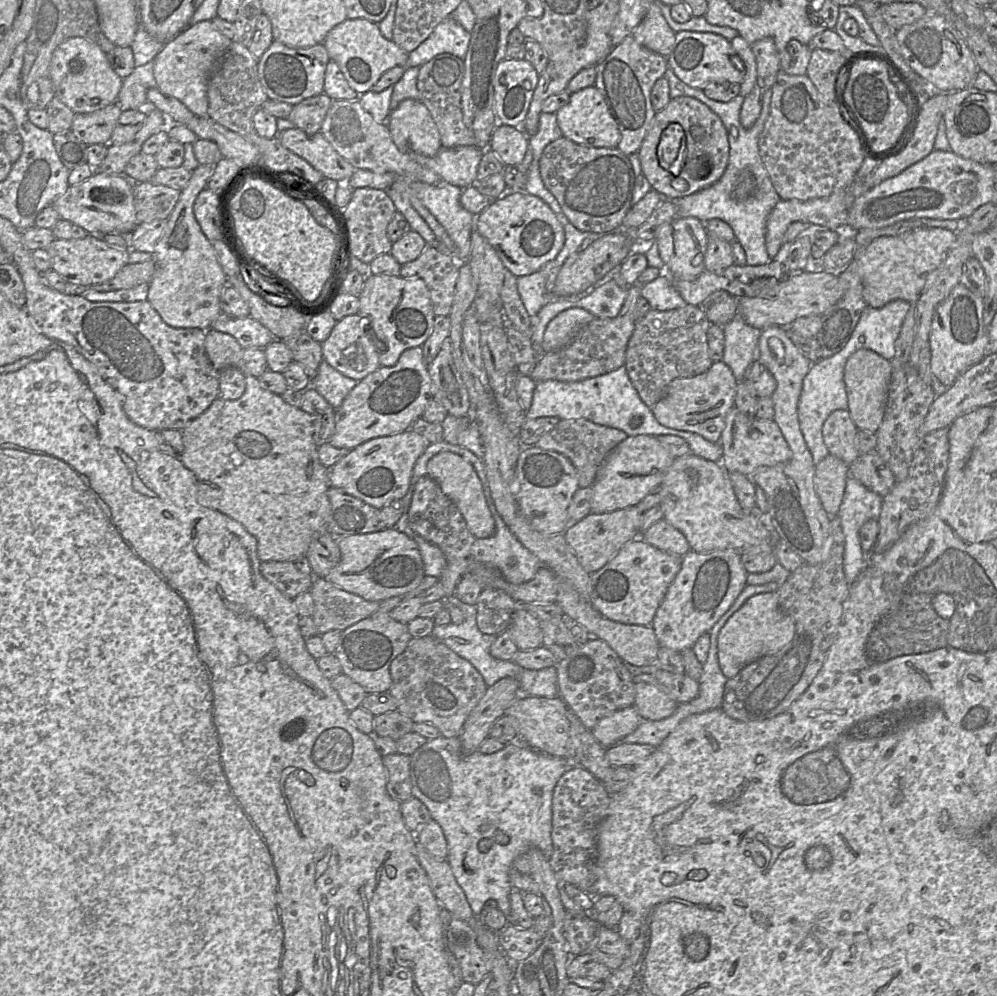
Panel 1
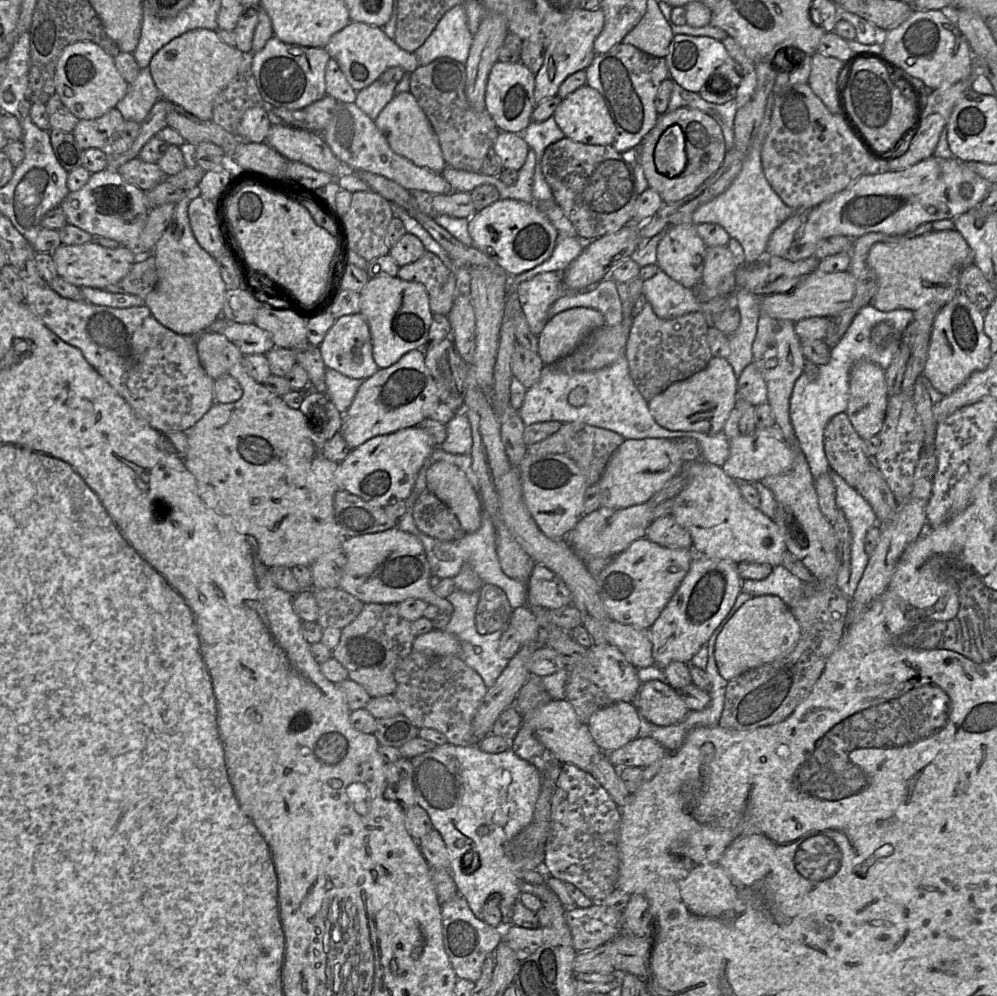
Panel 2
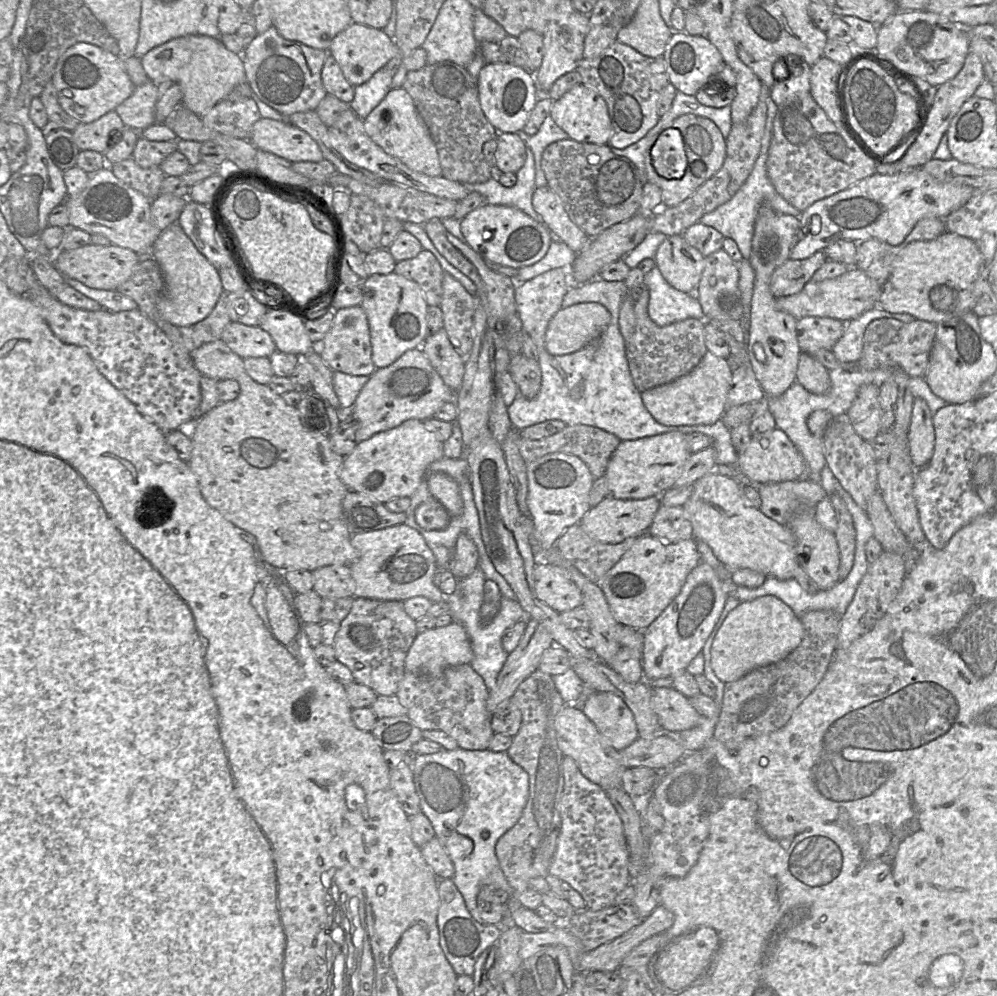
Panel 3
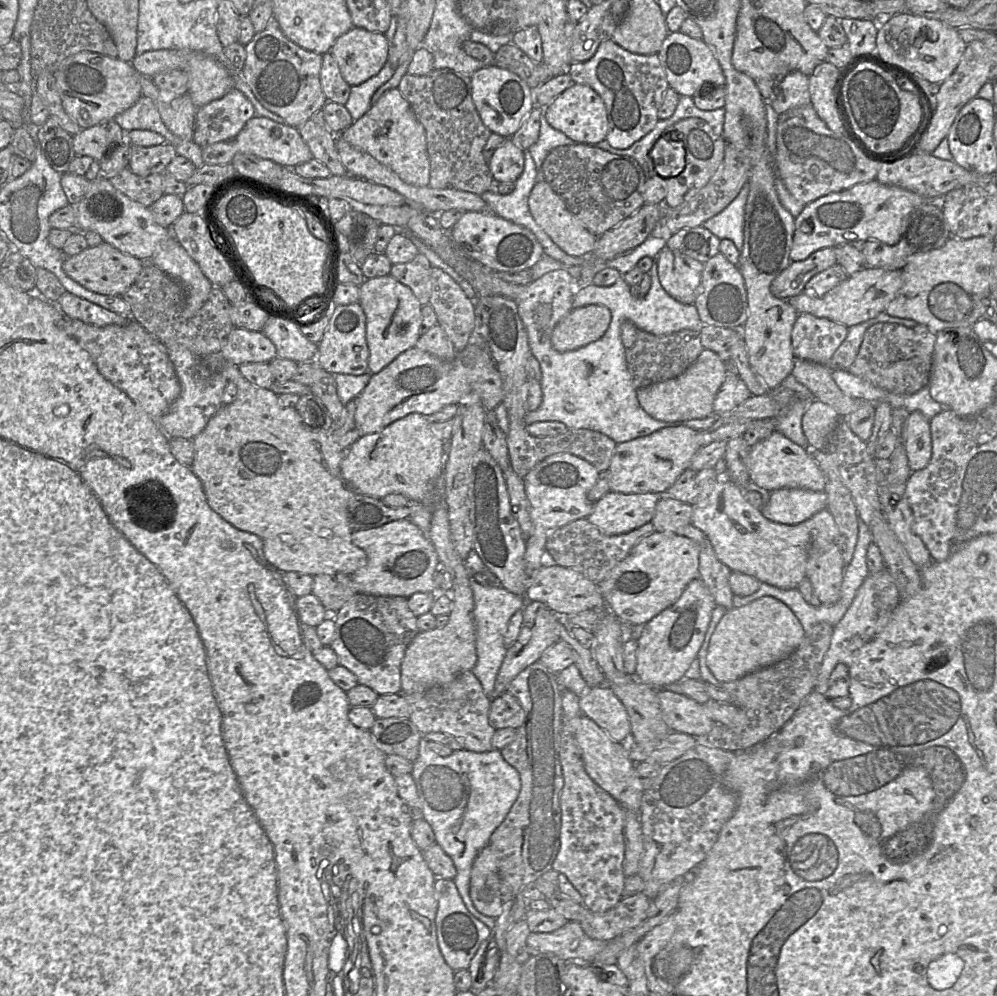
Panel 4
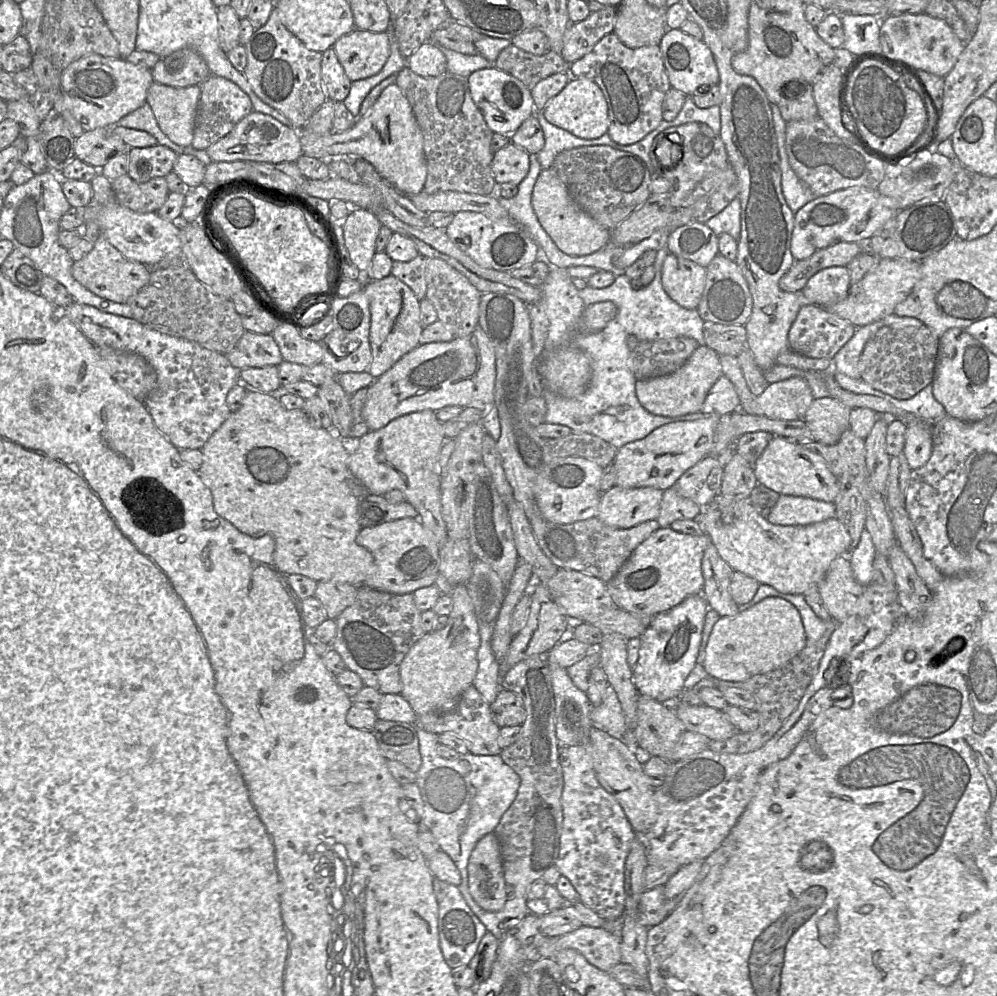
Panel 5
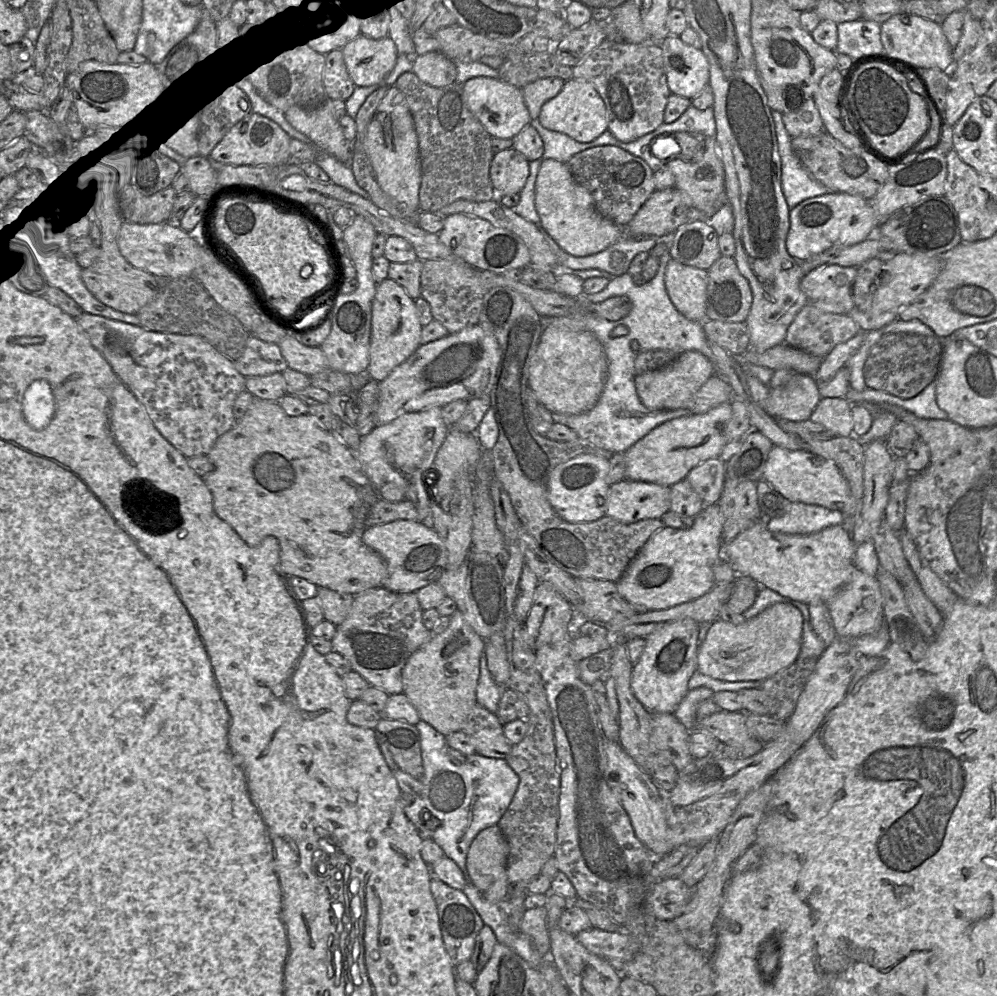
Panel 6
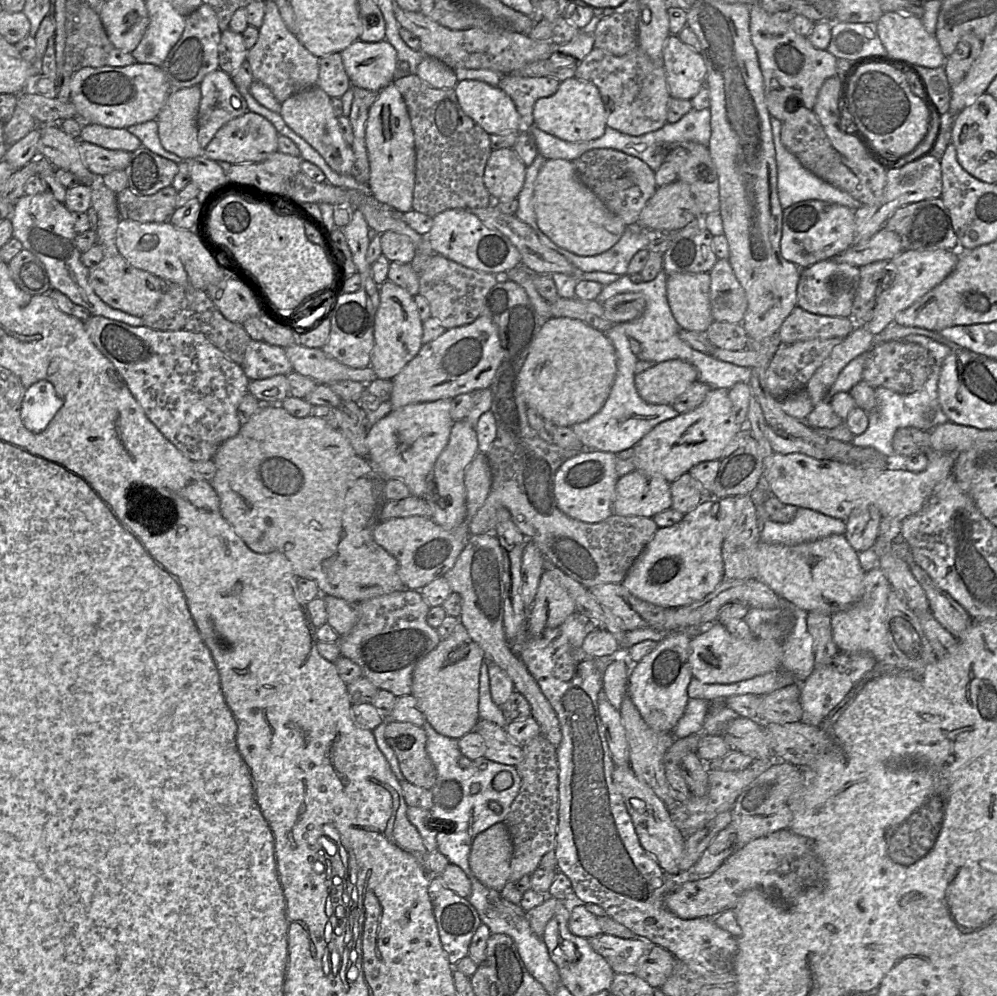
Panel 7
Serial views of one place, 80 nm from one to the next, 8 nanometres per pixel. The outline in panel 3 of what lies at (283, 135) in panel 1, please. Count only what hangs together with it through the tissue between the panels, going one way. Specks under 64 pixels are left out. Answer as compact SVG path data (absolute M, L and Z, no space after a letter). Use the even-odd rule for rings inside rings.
M260 118L252 127L249 141L258 149L270 152L286 159L291 163L296 162L321 162L323 154L318 144L305 131L288 122L280 122L269 118Z

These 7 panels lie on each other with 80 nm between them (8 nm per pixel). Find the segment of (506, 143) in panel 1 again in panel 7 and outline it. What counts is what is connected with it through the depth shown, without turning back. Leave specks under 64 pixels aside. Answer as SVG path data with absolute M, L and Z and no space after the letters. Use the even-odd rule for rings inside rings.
M513 148L491 151L483 181L492 199L497 202L517 198L524 185L526 168Z

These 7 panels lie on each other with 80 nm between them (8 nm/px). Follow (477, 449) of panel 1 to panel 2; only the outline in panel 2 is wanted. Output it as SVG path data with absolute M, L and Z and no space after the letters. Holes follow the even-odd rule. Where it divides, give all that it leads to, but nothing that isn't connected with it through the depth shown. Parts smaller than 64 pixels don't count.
M458 411L446 423L447 436L440 447L450 454L470 454L472 448L472 430L464 411Z

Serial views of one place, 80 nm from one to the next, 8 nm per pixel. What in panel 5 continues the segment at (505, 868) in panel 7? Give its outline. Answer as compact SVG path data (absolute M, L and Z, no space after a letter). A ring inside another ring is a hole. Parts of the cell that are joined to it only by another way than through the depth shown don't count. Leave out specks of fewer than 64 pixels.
M494 832L484 835L472 850L468 865L468 889L484 910L497 912L507 900L499 840Z

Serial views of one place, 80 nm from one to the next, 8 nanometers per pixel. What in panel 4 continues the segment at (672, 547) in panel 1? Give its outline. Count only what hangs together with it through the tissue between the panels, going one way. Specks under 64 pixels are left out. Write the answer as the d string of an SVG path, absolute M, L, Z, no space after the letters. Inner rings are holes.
M665 494L660 496L651 521L654 531L680 534L680 529L691 523L693 506Z

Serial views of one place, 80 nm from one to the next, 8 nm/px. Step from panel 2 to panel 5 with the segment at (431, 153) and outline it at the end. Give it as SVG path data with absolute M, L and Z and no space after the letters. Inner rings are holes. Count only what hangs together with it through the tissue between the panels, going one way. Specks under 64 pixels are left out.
M396 84L388 86L373 107L363 117L357 117L351 129L326 135L301 130L299 136L305 156L320 160L363 158L400 193L414 196L423 190L427 176L423 135L409 101Z

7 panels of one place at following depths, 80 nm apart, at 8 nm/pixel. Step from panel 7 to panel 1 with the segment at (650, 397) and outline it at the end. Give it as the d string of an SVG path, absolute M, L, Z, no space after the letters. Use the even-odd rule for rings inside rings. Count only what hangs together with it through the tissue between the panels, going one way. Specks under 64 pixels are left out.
M723 361L713 362L702 374L671 381L664 397L651 410L665 427L693 432L713 443L720 442L726 416L735 405L738 383L729 366Z

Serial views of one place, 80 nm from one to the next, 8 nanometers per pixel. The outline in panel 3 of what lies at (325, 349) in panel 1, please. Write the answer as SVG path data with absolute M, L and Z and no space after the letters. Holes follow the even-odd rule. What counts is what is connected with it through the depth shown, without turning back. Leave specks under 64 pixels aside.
M361 306L336 310L331 329L317 347L321 358L332 371L353 376L371 376L376 370L372 361L368 320Z

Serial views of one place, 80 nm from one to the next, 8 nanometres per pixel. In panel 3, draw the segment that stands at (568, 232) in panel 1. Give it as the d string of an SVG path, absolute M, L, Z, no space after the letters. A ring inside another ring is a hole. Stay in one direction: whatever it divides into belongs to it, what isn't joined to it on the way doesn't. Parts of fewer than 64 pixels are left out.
M552 235L552 241L548 251L538 262L517 269L514 281L524 283L534 277L552 269L568 269L573 263L577 253L572 251L564 242Z

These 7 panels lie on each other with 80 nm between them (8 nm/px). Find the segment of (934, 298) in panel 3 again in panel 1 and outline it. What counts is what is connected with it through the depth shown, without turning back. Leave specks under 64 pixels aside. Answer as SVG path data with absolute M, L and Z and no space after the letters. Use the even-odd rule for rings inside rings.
M918 227L900 235L875 239L861 256L856 252L855 260L867 305L881 308L898 299L916 302L929 275L943 262L956 236L955 232L943 228Z

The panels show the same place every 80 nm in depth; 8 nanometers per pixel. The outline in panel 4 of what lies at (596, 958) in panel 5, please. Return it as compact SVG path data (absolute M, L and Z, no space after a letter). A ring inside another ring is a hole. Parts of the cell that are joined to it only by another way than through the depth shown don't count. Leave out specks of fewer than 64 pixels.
M567 922L550 933L530 933L526 939L526 949L530 956L553 953L566 962L592 964L595 956L608 942L588 937L580 922Z

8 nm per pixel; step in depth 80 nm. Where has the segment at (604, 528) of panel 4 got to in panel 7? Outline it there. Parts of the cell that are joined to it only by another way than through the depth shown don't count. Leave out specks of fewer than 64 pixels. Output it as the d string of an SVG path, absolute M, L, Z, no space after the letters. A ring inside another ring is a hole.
M634 470L619 477L613 514L652 518L672 506L671 483L658 475Z

